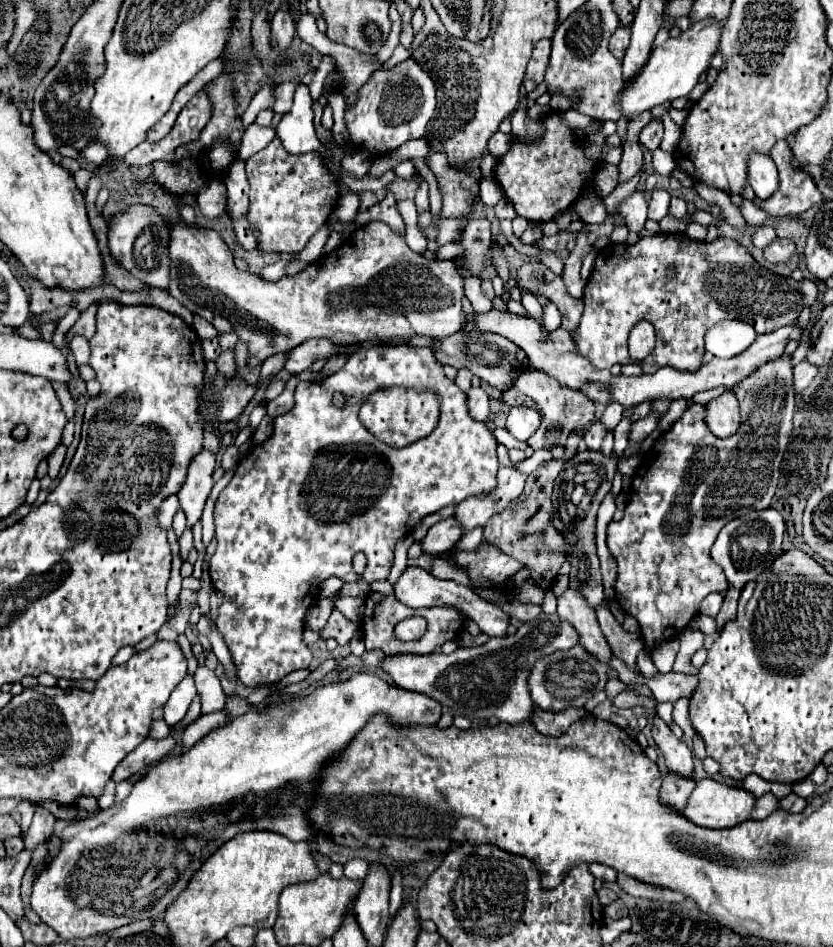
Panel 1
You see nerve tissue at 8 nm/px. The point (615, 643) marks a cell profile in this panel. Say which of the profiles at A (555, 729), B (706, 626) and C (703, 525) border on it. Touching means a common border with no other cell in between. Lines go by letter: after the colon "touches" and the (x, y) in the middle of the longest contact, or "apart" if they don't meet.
A: apart
B: apart
C: touches (641, 639)

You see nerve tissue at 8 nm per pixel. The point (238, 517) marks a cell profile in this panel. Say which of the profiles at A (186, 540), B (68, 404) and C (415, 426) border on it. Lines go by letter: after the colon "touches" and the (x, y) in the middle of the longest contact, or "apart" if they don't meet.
A: apart
B: apart
C: touches (405, 387)

